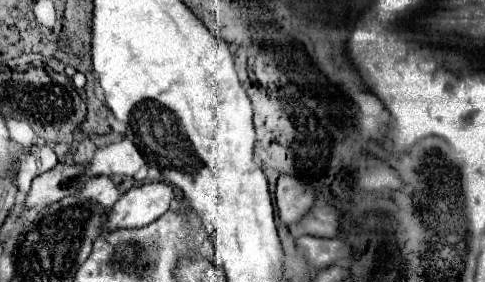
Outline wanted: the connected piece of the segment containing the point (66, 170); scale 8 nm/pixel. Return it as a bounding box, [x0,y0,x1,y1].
[25,164,83,206]

